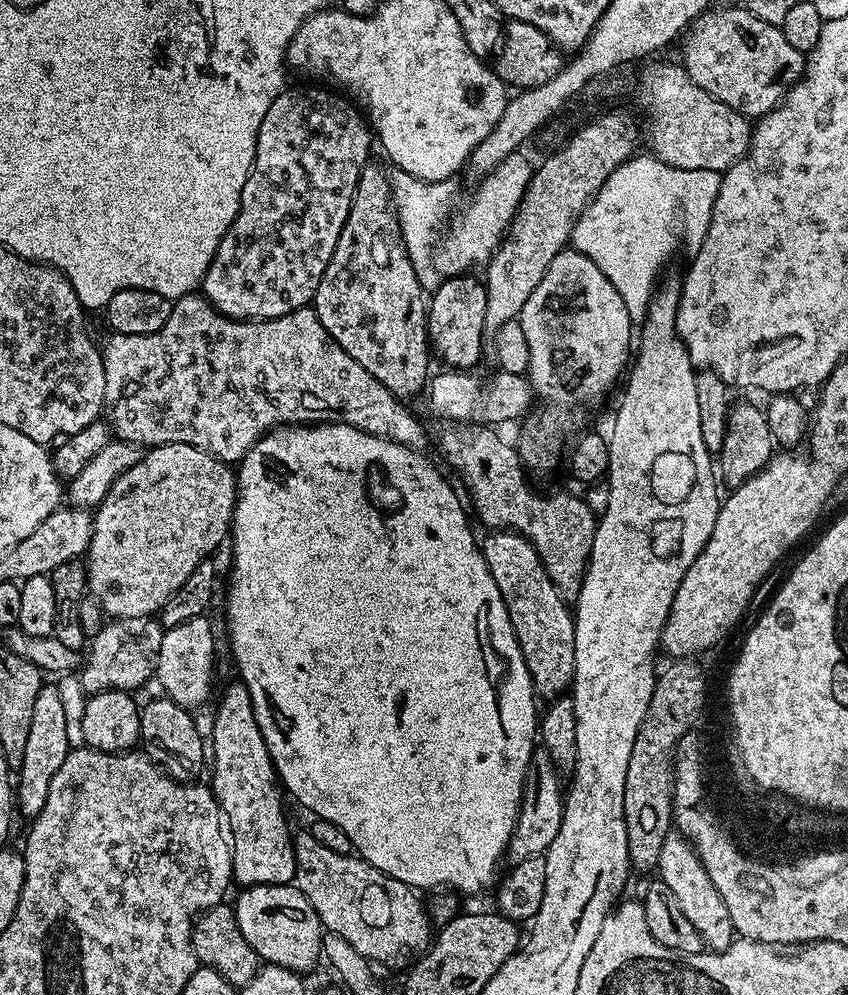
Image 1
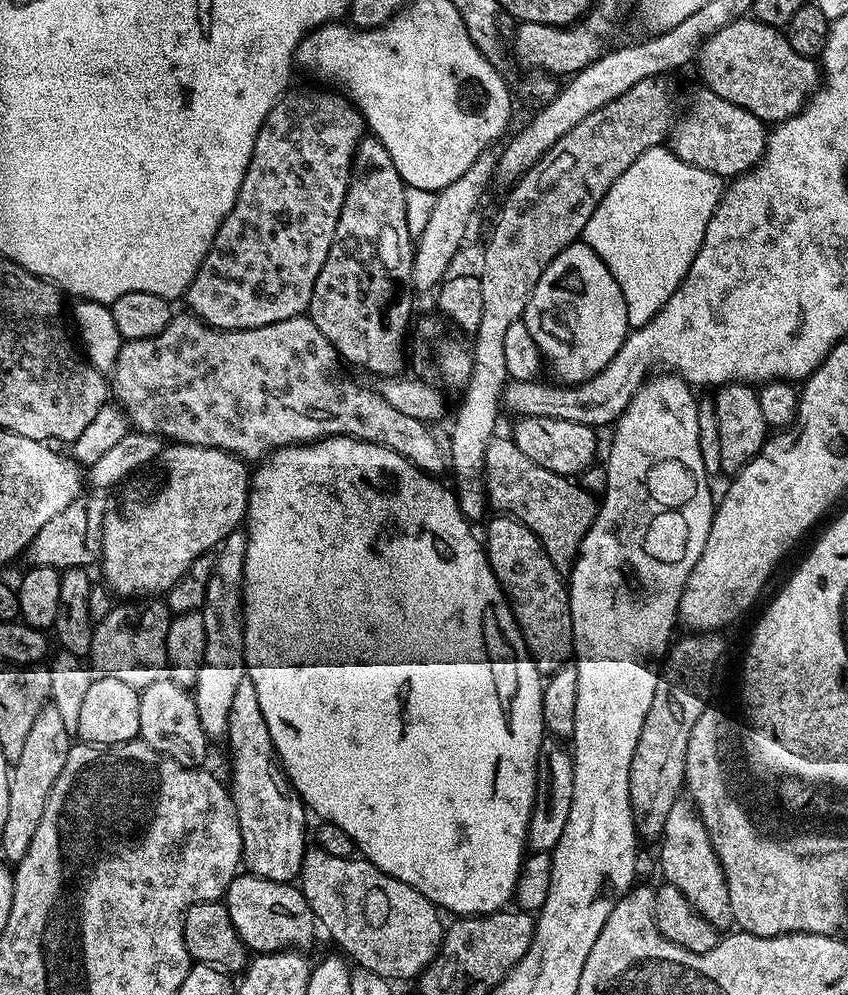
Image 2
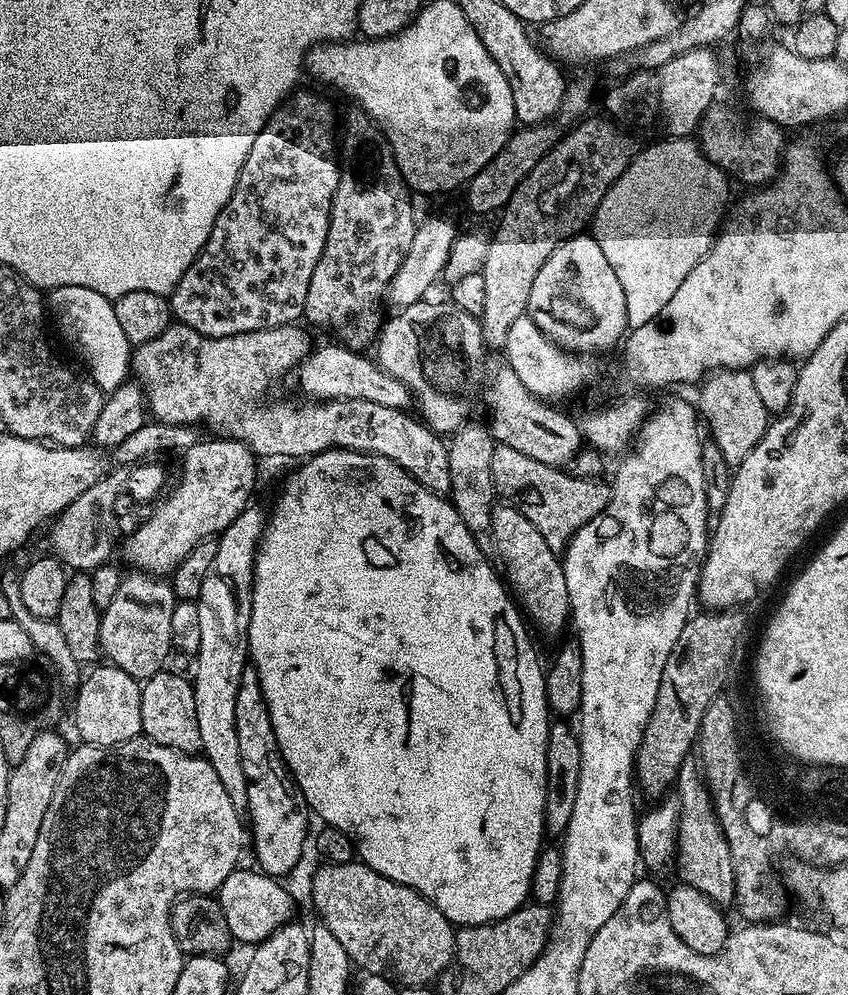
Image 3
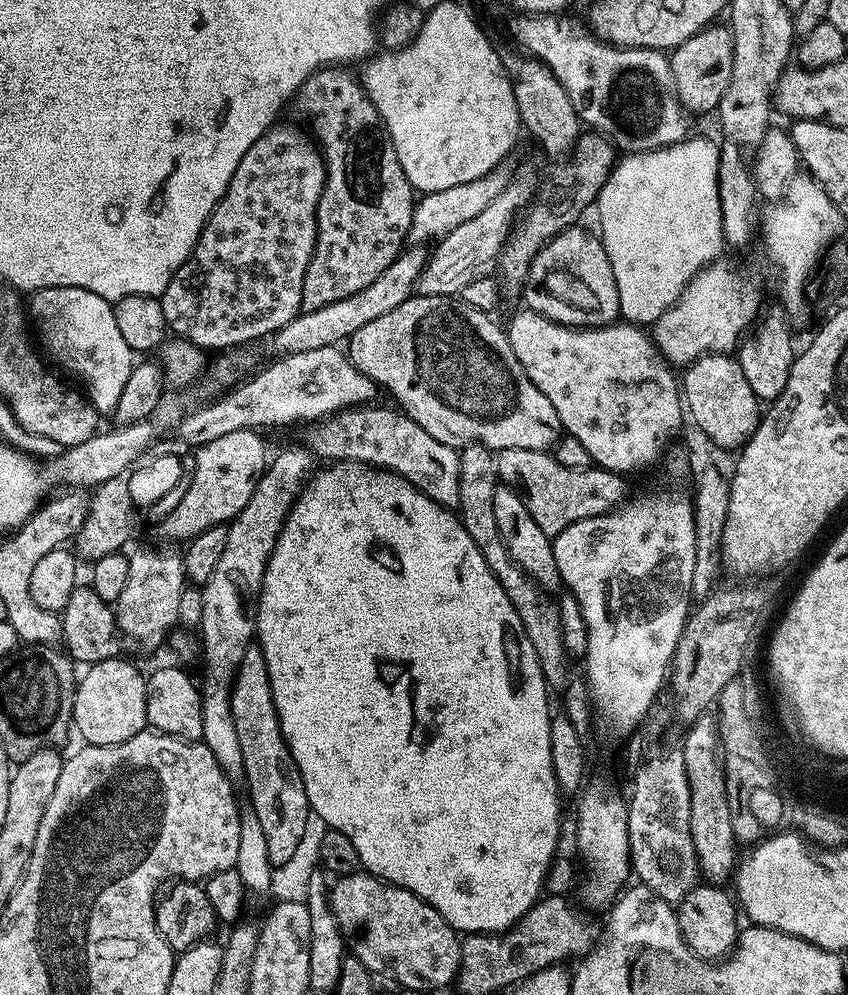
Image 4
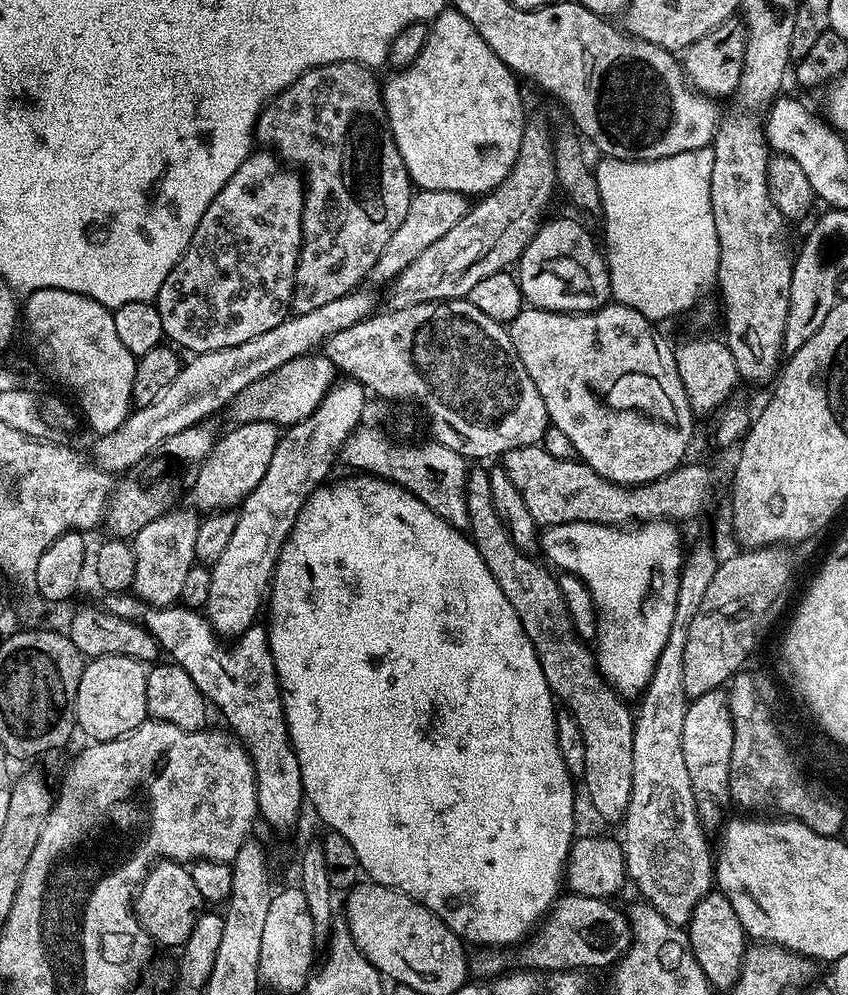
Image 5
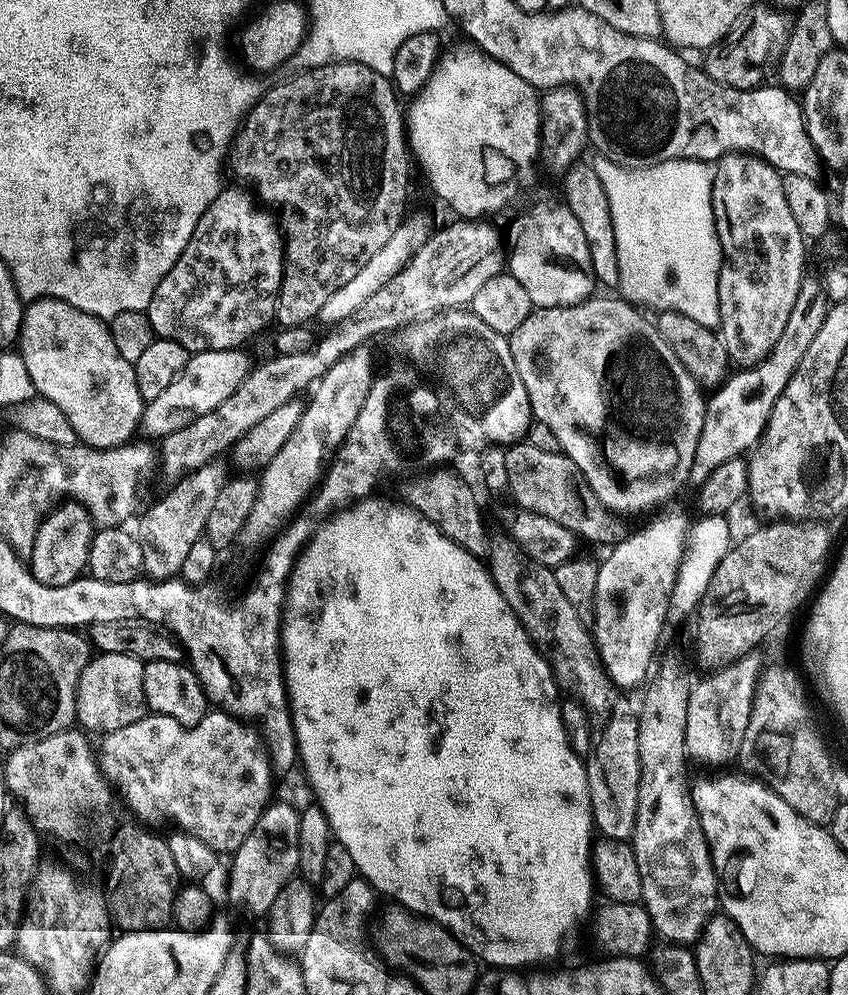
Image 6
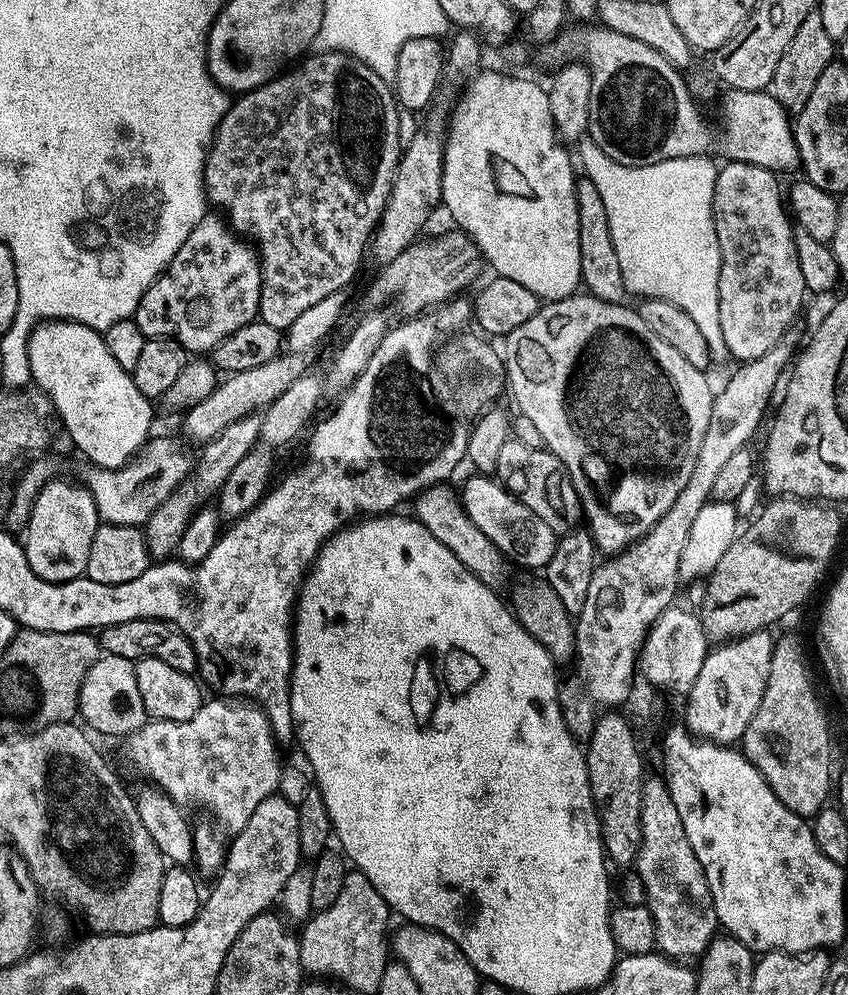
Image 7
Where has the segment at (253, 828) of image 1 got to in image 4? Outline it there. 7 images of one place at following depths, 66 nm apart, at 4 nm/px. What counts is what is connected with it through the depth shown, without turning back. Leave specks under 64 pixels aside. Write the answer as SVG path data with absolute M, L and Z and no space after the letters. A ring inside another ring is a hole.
M259 646L248 647L236 668L232 682L232 713L234 726L238 730L238 746L242 746L247 795L262 822L262 834L266 834L266 851L270 854L270 862L274 866L288 864L295 858L304 840L310 809L306 786L302 786L300 771L288 752L288 744L280 729L270 690L270 674Z

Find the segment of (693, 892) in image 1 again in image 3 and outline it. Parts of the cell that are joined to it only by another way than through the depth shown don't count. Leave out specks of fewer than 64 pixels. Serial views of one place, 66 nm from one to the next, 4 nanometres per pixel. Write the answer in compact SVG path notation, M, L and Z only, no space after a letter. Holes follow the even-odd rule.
M695 759L685 760L677 772L674 799L680 807L674 859L676 864L680 863L679 879L685 884L694 886L694 890L702 890L706 898L710 898L720 907L731 907L736 898L734 862L730 846L716 817L712 791L708 789L701 765Z

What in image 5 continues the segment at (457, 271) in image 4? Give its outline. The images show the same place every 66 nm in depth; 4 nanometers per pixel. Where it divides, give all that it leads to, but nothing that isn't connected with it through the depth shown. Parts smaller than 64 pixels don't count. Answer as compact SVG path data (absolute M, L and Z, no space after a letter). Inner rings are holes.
M529 119L524 126L524 133L522 134L522 146L518 152L516 165L512 168L512 173L505 178L497 188L483 198L477 199L475 203L469 207L468 212L462 218L462 222L458 222L447 234L442 234L442 238L438 238L438 242L434 242L434 246L426 246L426 250L422 250L422 254L418 254L418 258L414 258L414 262L410 262L410 266L406 266L406 270L402 270L402 274L396 277L394 287L396 289L392 292L392 308L409 308L415 304L435 304L437 300L459 300L467 297L470 290L474 290L474 286L478 286L478 282L482 282L482 278L490 278L490 274L495 272L505 271L509 266L515 265L520 259L520 255L524 253L524 247L528 245L529 240L536 234L537 228L542 223L544 211L548 208L548 203L552 200L552 191L557 191L558 185L556 182L556 163L554 162L554 150L552 149L552 142L554 139L554 132L548 129L548 124L544 120Z

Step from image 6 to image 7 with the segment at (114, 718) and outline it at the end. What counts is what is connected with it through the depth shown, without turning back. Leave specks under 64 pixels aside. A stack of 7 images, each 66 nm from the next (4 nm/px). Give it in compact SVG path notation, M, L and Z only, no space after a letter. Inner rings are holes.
M101 655L86 674L80 691L79 719L84 719L96 732L104 736L127 738L147 724L150 717L138 691L136 665L126 658Z

